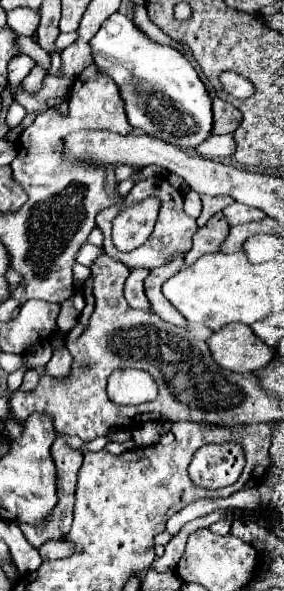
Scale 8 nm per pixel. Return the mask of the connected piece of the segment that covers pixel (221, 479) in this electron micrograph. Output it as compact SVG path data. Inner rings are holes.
M238 442L202 446L190 462L190 478L194 484L208 490L234 484L246 464L243 450Z

